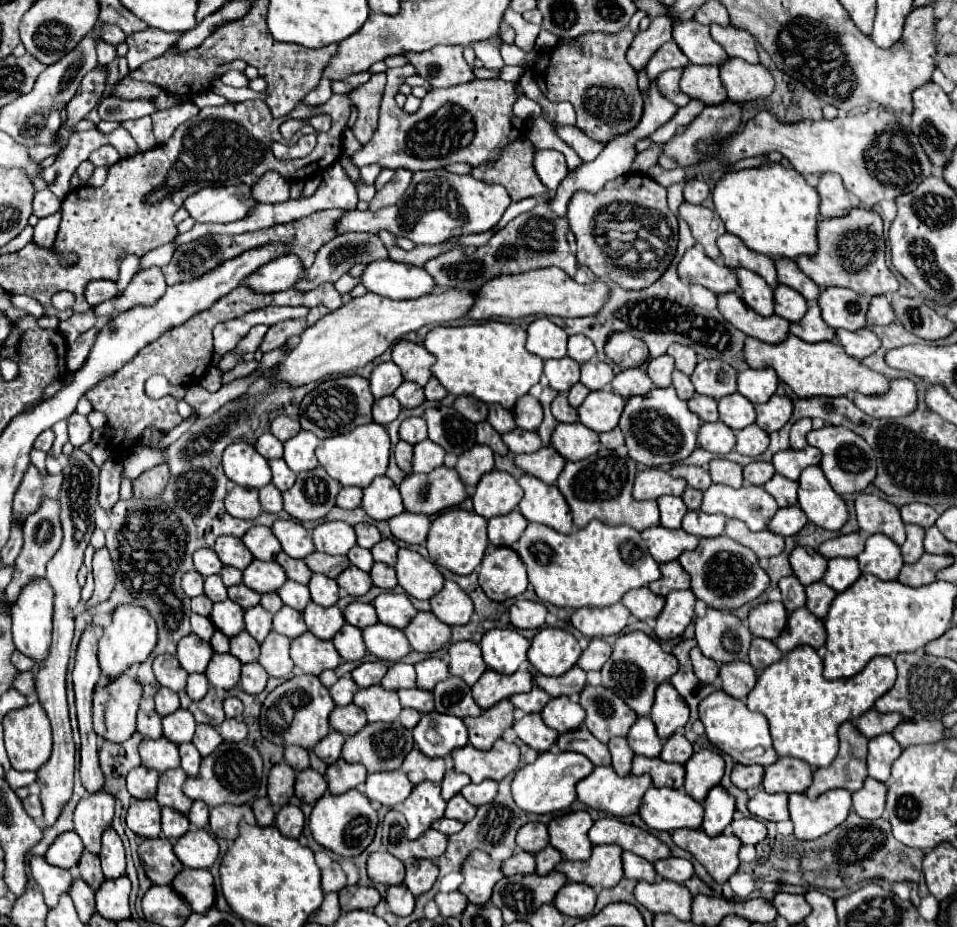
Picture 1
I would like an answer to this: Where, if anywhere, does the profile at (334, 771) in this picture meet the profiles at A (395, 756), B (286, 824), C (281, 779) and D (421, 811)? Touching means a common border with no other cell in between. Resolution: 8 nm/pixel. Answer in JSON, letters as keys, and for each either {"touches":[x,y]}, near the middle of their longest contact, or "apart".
{"A":{"touches":[355,763]},"B":"apart","C":"apart","D":"apart"}

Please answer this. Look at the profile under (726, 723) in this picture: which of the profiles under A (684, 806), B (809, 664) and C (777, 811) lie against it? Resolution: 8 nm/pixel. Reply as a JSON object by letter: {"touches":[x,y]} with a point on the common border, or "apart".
{"A":"apart","B":{"touches":[768,725]},"C":"apart"}

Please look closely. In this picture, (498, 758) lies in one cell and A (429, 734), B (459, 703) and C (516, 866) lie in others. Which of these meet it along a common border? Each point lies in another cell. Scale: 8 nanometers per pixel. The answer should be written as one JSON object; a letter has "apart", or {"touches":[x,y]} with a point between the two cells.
{"A":{"touches":[457,747]},"B":"apart","C":"apart"}

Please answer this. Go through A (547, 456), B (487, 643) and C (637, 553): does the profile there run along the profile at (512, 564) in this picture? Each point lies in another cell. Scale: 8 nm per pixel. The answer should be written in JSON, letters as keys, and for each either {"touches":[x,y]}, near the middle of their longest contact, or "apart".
{"A":"apart","B":"apart","C":{"touches":[524,563]}}

